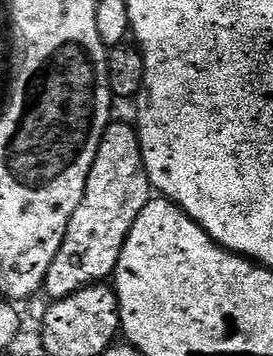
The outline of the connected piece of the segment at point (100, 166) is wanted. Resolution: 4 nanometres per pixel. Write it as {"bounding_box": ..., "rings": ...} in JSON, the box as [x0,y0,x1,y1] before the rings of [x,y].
{"bounding_box":[45,122,153,300],"rings":[[[118,122],[108,124],[85,182],[81,206],[73,210],[61,250],[57,250],[53,266],[49,266],[45,292],[51,295],[50,299],[60,300],[91,284],[110,281],[121,258],[125,238],[129,238],[129,230],[133,230],[133,222],[137,222],[137,214],[141,214],[141,210],[145,210],[152,199],[153,189],[145,170],[136,125]]]}

